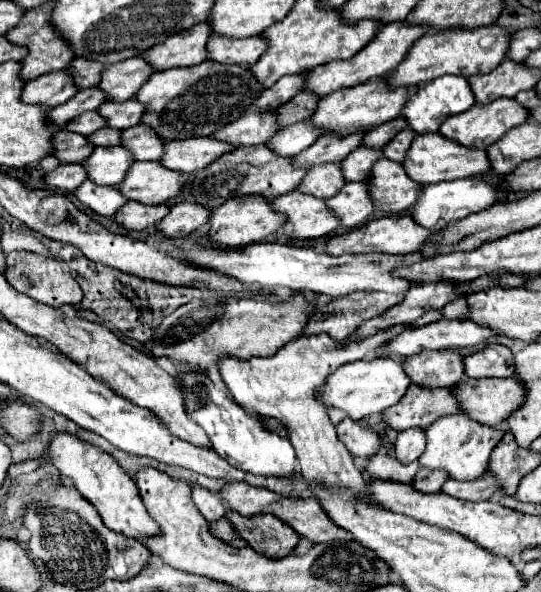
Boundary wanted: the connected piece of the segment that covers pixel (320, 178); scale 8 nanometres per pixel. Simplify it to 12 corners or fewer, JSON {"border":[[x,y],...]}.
{"border":[[341,163],[311,167],[299,191],[329,199],[345,187]]}

